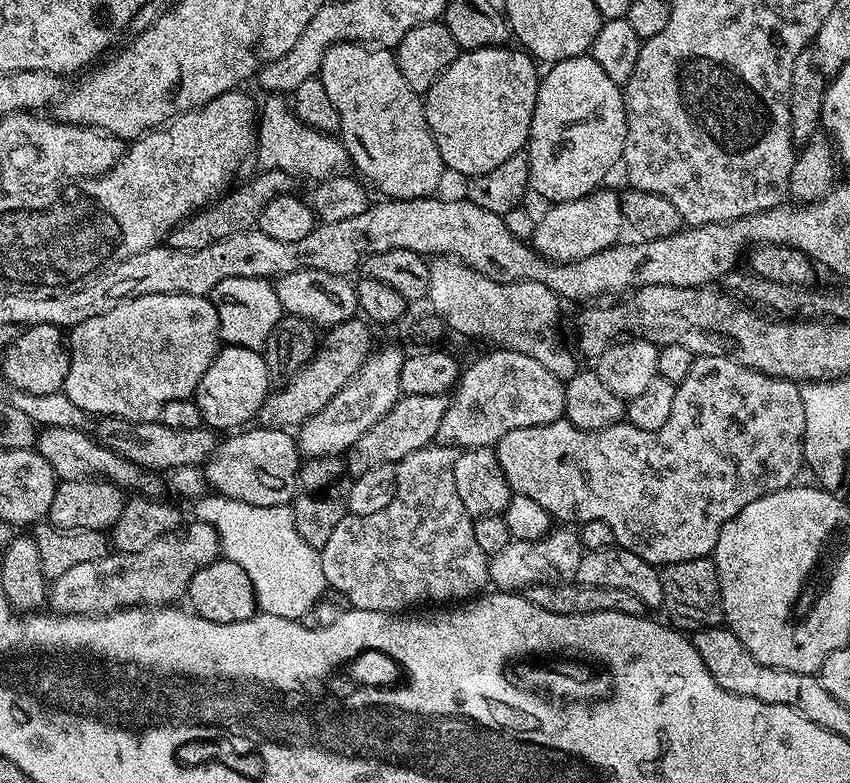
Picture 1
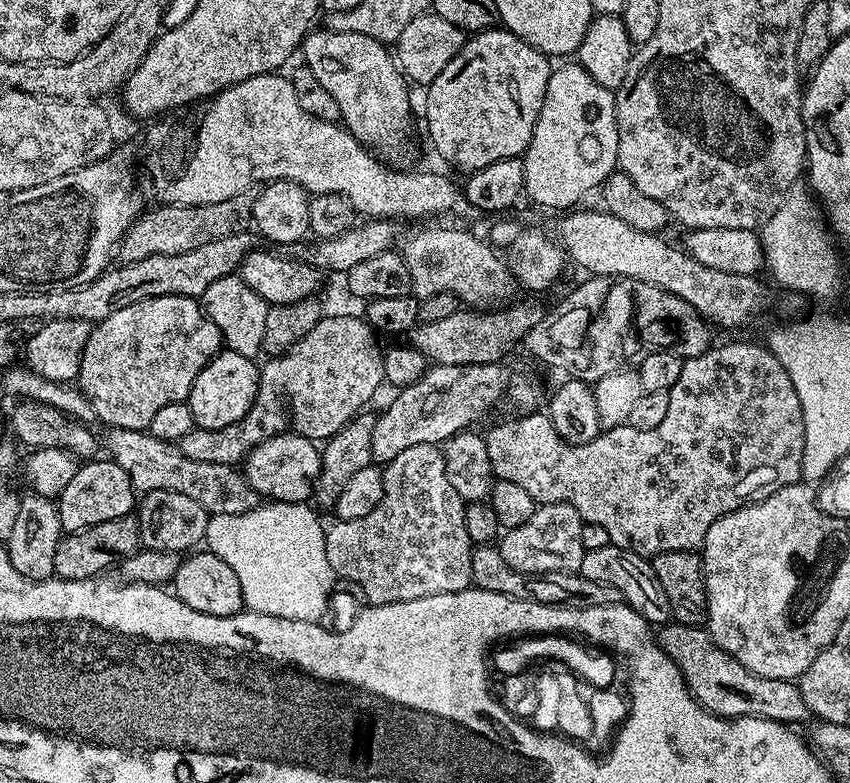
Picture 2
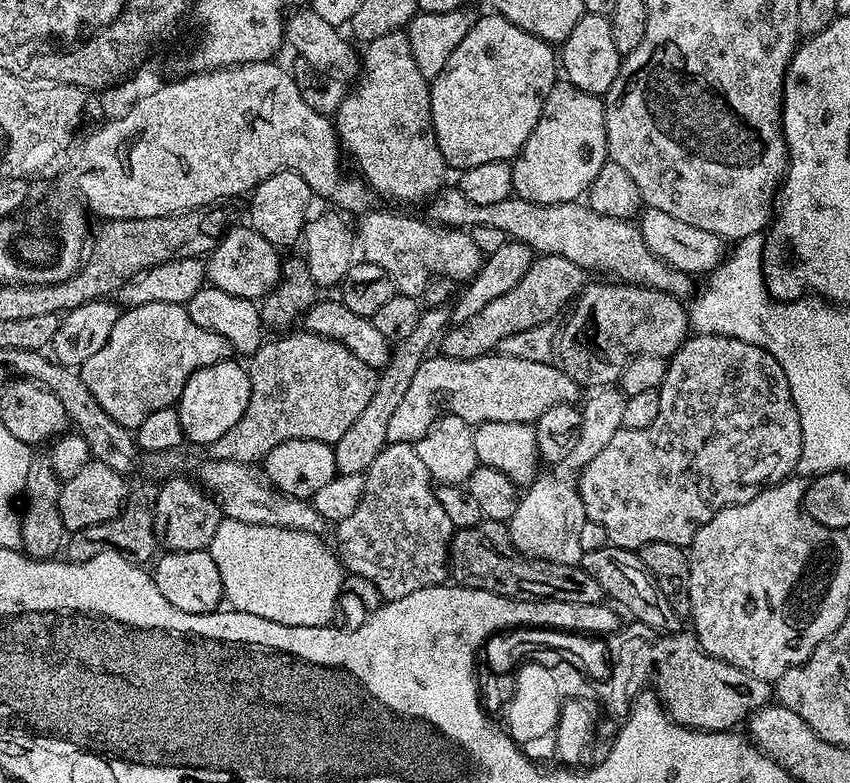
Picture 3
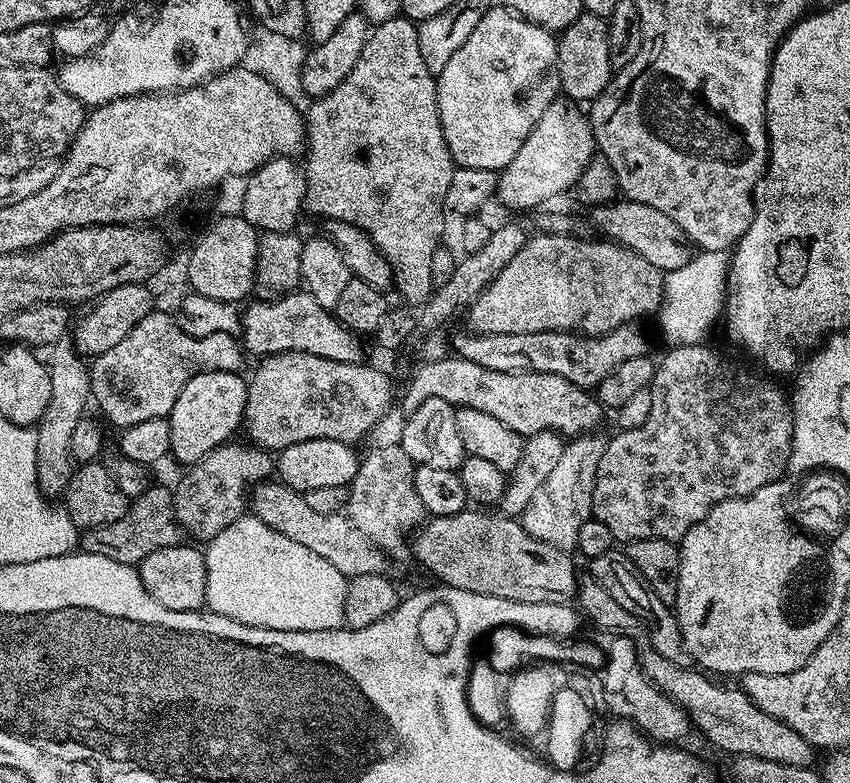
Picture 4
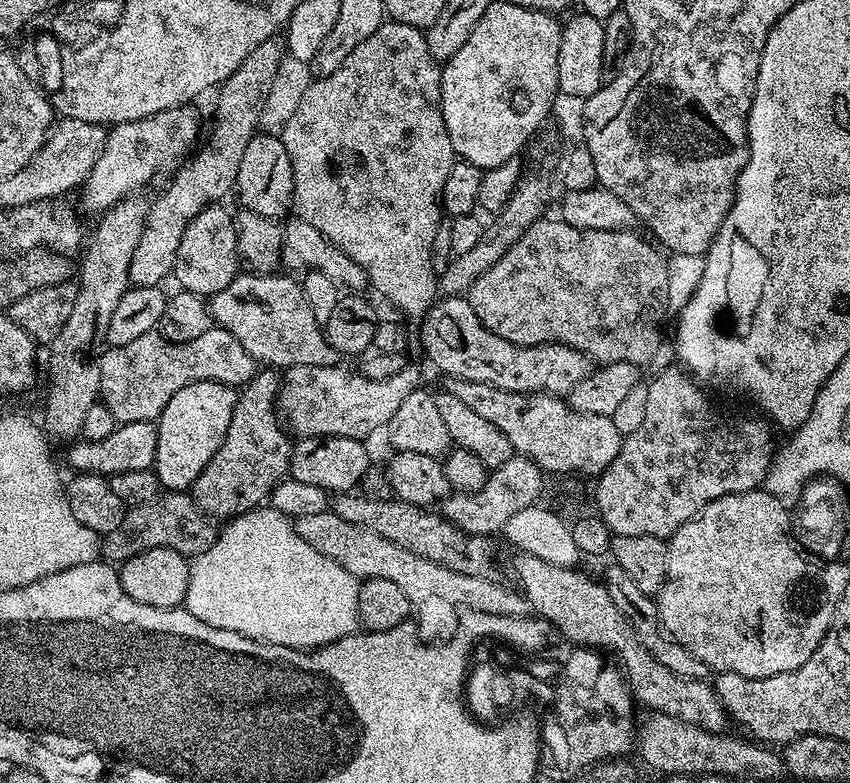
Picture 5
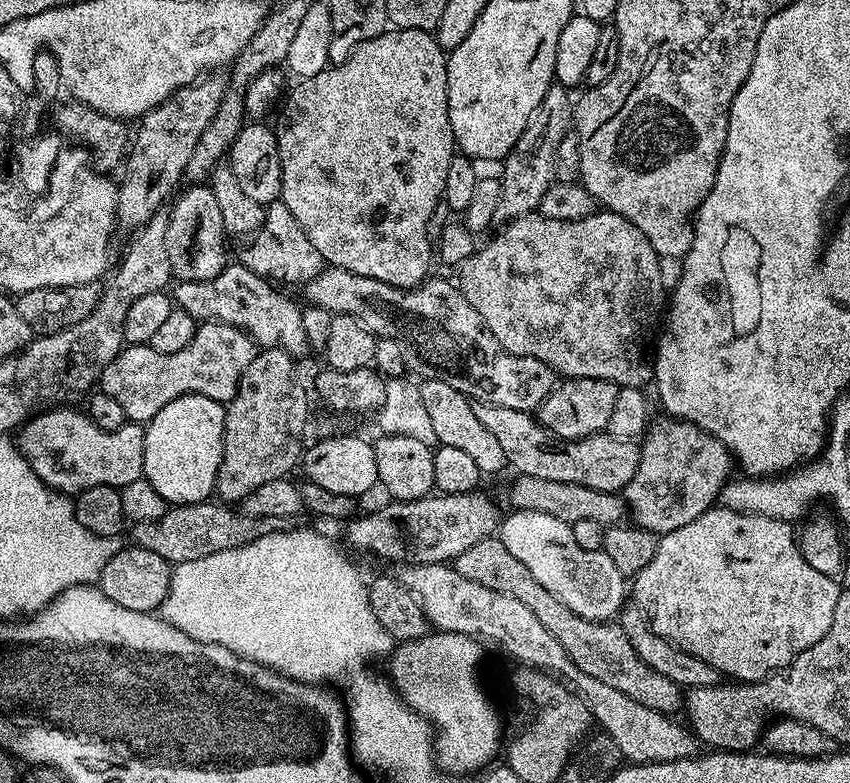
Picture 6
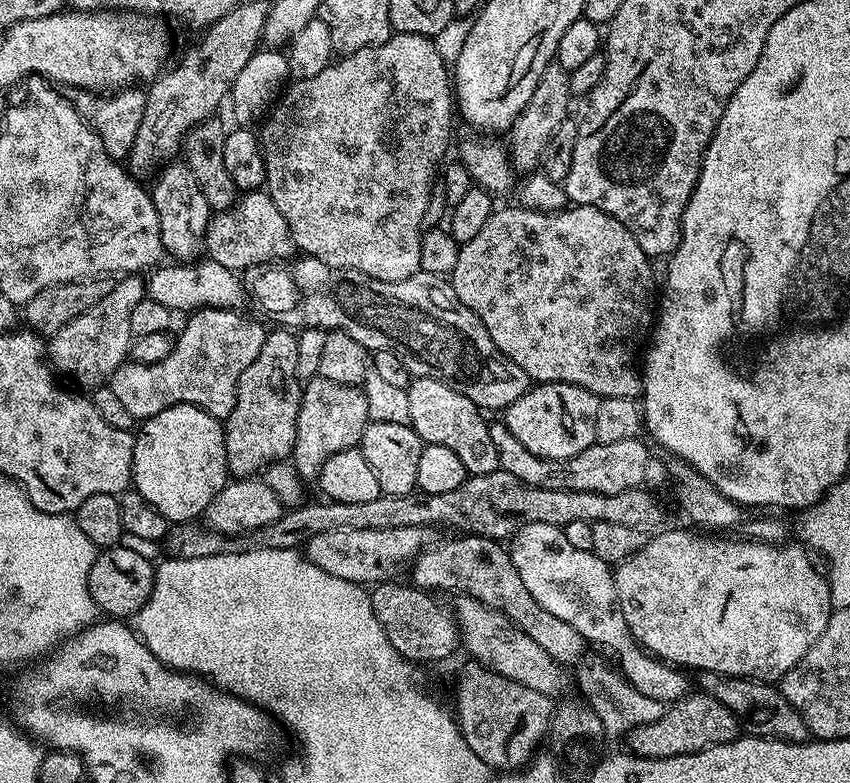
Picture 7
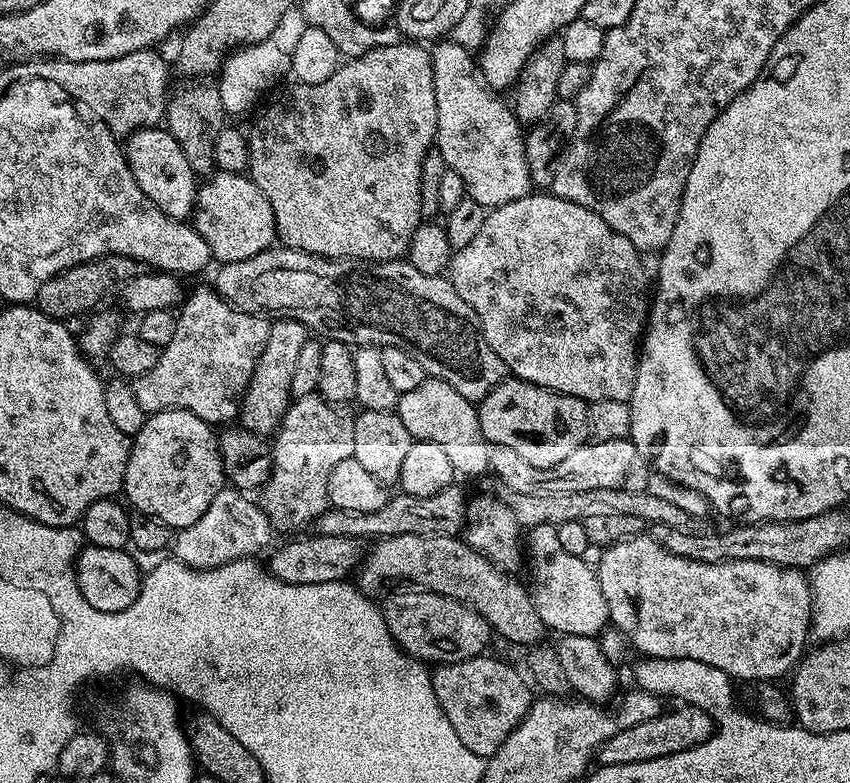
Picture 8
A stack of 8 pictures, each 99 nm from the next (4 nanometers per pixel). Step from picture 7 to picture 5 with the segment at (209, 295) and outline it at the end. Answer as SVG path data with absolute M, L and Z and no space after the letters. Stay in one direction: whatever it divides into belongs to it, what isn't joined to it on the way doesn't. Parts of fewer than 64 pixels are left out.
M238 274L224 290L210 297L210 311L213 321L219 327L226 328L238 342L242 342L242 350L250 354L250 358L264 366L276 370L287 370L296 364L302 366L336 366L342 357L324 338L321 324L314 318L314 310L310 310L310 302L306 302L304 285L299 279L291 280L281 274Z

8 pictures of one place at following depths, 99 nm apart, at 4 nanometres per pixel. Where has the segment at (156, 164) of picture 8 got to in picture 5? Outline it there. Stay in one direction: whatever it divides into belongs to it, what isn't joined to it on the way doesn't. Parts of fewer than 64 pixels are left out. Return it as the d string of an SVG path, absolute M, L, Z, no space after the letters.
M223 203L212 204L206 210L202 210L188 223L182 234L182 242L178 242L176 251L176 266L174 280L185 292L192 292L196 296L210 298L218 294L218 290L224 290L230 286L230 282L241 271L240 255L238 254L238 242L236 241L236 222L233 213L224 209Z

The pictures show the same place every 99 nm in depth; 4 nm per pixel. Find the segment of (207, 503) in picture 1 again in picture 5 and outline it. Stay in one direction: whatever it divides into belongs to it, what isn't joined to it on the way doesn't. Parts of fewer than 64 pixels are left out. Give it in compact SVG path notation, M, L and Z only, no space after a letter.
M271 506L254 508L233 516L223 525L214 546L190 564L190 582L183 607L194 618L222 630L234 630L262 642L290 646L301 650L320 648L343 636L351 636L361 627L359 588L361 581L350 570L342 570L338 562L318 554L306 538L296 532L295 523Z

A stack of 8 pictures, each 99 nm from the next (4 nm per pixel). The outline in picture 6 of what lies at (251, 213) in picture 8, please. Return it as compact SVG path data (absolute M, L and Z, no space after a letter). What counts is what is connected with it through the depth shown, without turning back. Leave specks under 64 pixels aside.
M273 202L265 207L264 221L260 223L260 227L255 232L251 233L248 242L249 244L241 250L238 256L239 263L251 272L256 272L259 276L279 282L281 285L307 285L309 280L313 280L326 267L324 259L310 243L310 238L306 238L304 228L298 226L294 214L290 214L290 210L283 202Z

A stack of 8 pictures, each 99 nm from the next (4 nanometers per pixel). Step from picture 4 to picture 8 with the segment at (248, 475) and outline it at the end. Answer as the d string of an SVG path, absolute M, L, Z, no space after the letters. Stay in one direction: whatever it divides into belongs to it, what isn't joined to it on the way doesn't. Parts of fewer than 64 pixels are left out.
M280 318L275 323L269 327L266 346L262 346L262 354L254 366L254 374L240 402L238 417L243 427L261 434L275 433L280 420L286 414L290 403L290 378L294 374L294 365L298 363L298 353L302 346L310 339L309 329L297 320Z

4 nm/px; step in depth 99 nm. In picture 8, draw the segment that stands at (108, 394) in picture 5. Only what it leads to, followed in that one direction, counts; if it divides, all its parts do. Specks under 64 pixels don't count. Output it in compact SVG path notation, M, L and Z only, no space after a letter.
M211 287L191 293L178 309L174 338L161 351L158 366L131 381L138 406L145 414L181 408L213 426L235 421L262 346L266 346L270 324L264 320L263 315L240 312L227 304Z

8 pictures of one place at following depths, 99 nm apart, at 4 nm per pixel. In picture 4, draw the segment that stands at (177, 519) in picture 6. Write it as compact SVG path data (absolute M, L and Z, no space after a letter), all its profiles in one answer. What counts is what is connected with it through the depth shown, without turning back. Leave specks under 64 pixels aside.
M153 486L131 501L128 512L122 514L118 522L83 529L78 544L90 554L102 554L102 558L114 558L114 562L139 566L146 554L154 554L154 550L174 546L181 543L181 540L182 529L176 521L171 491L167 487Z

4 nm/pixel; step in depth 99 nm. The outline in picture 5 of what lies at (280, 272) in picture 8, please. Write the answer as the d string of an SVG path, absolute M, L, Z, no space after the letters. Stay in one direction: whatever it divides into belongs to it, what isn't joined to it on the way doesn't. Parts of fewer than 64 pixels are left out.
M444 296L437 299L428 313L419 321L420 344L428 355L428 360L441 372L452 380L469 380L470 382L484 382L495 388L507 392L547 392L549 394L567 394L571 388L578 386L582 378L591 374L594 362L565 344L539 344L538 346L522 346L519 348L514 342L506 342L506 338L498 338L474 314L470 302L464 296Z

